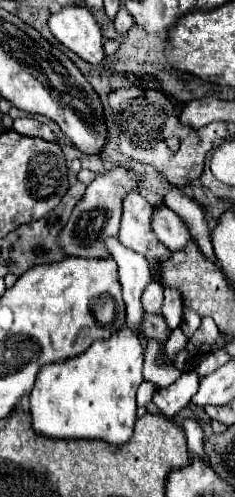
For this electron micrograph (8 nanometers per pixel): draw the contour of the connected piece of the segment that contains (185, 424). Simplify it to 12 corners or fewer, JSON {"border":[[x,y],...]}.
{"border":[[192,419],[182,421],[188,451],[206,459],[204,435]]}

